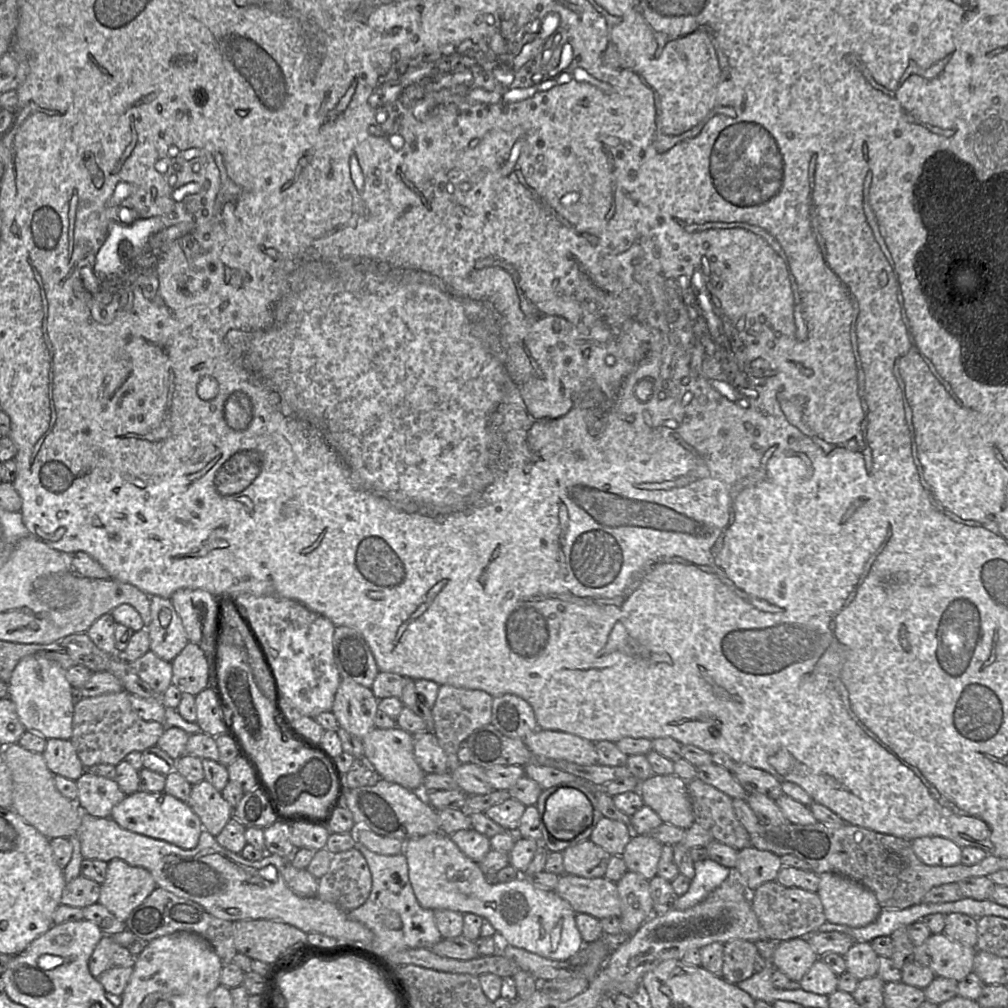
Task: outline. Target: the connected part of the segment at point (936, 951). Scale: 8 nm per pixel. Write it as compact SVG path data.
M944 933L931 934L914 948L914 961L928 967L936 976L961 981L973 972L976 948L949 938Z

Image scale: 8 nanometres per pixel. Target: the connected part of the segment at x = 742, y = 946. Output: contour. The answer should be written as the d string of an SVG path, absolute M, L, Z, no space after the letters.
M731 940L724 943L721 977L732 984L738 984L754 973L754 963L759 952L751 941Z

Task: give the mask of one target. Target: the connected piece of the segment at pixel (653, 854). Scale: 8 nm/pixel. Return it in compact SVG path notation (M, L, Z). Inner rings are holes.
M634 834L625 846L621 857L623 858L628 871L640 874L650 881L658 875L658 863L661 857L662 846L662 843L647 834Z

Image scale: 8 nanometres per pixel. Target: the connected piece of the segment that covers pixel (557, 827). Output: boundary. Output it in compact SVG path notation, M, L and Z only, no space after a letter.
M564 784L552 787L543 822L554 837L571 840L588 828L592 818L592 804L582 791Z

